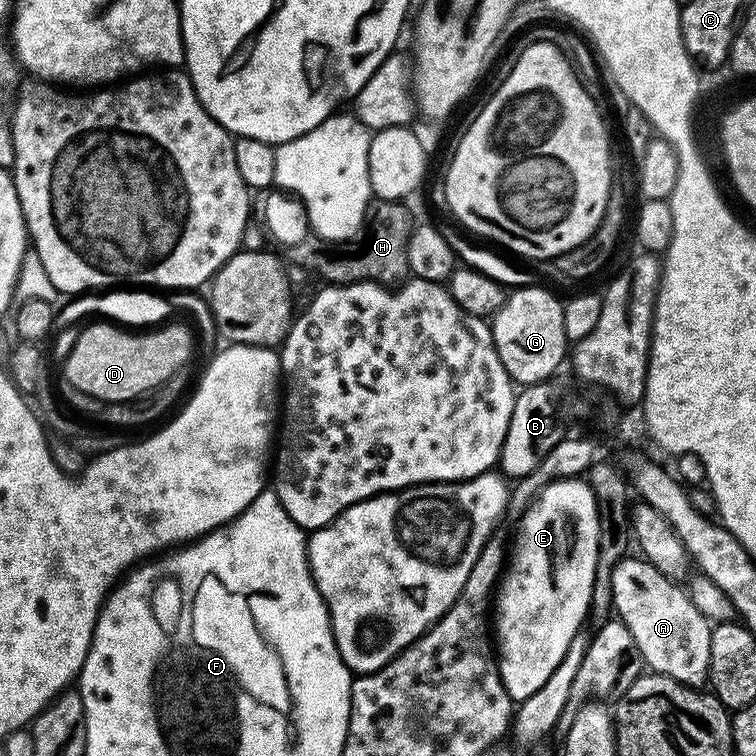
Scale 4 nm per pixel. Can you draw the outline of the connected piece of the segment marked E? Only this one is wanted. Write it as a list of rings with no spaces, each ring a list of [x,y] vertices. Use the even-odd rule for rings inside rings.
[[[587,479],[552,480],[532,499],[531,504],[523,509],[521,516],[524,517],[521,518],[520,525],[516,528],[516,541],[510,544],[510,555],[507,557],[506,567],[500,577],[498,591],[494,596],[494,648],[498,653],[500,677],[508,696],[518,704],[526,698],[530,698],[554,674],[554,669],[558,666],[558,662],[562,662],[562,657],[566,655],[570,642],[574,642],[574,634],[578,634],[585,627],[584,619],[586,622],[590,616],[591,592],[594,586],[595,566],[598,562],[599,550],[595,494],[592,493]]]

